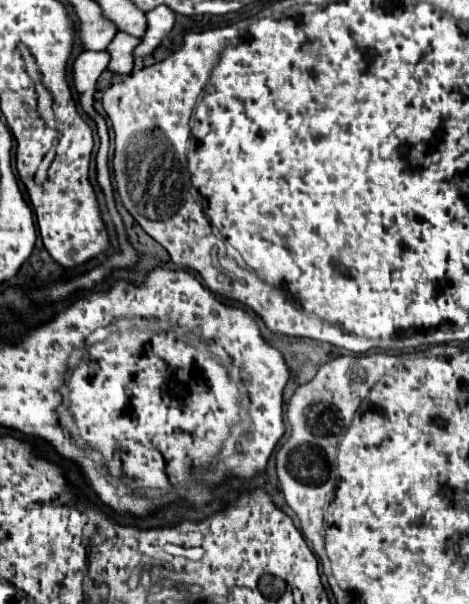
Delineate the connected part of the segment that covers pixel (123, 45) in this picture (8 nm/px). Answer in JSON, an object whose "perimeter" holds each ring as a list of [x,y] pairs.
{"perimeter":[[[117,32],[117,36],[113,38],[113,44],[107,46],[107,50],[111,54],[109,70],[113,70],[117,74],[129,74],[135,64],[133,52],[137,46],[139,46],[139,38],[133,38],[131,34],[125,34],[125,32]]]}

